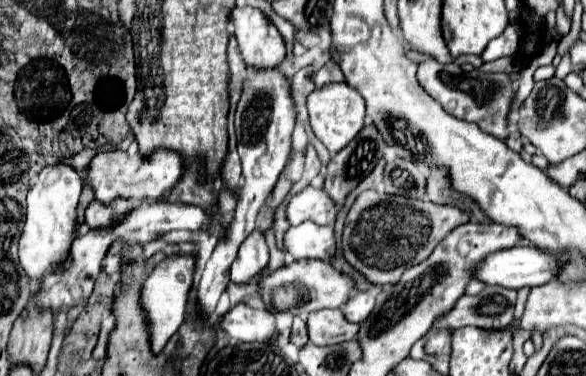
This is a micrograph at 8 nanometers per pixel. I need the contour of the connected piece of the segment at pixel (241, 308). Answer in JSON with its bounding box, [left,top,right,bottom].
[218,303,276,341]

